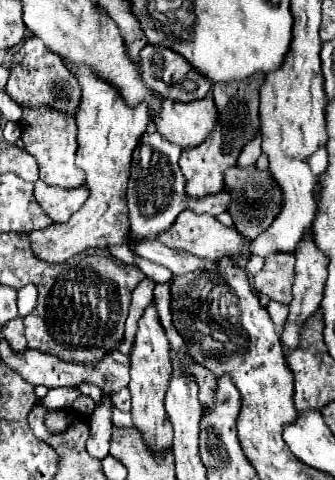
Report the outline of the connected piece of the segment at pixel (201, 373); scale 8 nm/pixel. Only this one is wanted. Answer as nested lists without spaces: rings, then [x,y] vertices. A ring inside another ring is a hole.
[[[183,360],[183,366],[185,374],[193,374],[193,378],[197,378],[197,386],[199,386],[199,402],[201,402],[201,408],[203,412],[213,404],[213,398],[215,398],[215,390],[217,390],[217,376],[207,370],[205,366],[199,366],[195,362],[185,362]]]

